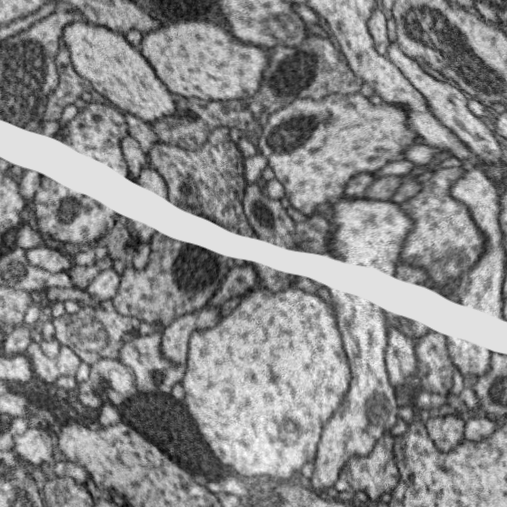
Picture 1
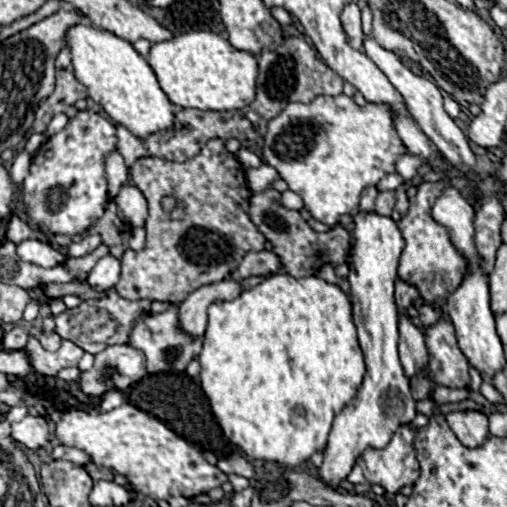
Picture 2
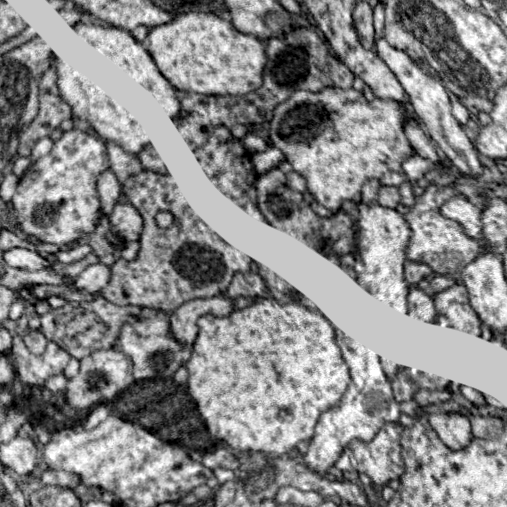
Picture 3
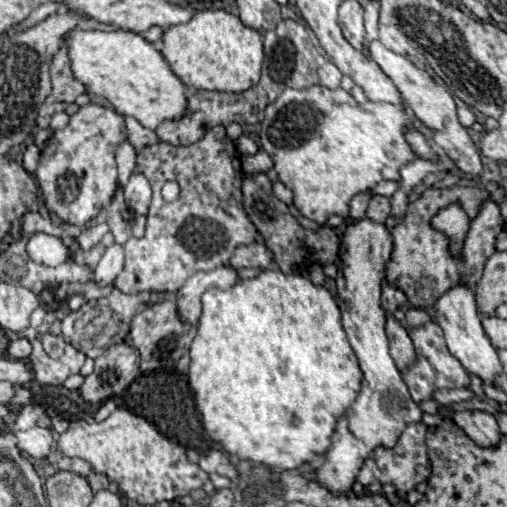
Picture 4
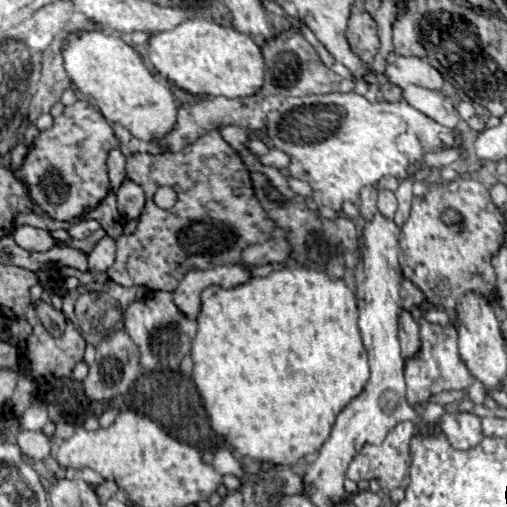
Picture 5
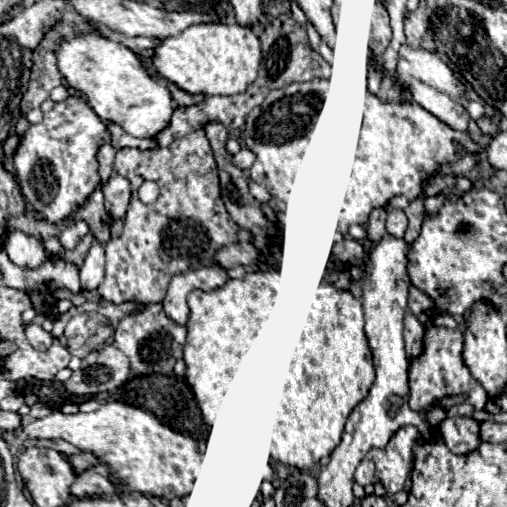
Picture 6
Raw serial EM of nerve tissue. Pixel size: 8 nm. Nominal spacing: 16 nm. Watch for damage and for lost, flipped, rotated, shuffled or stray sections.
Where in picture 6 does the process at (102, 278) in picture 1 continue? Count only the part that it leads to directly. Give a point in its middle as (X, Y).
(94, 273)

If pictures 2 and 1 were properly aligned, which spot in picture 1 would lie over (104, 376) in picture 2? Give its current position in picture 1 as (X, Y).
(100, 389)

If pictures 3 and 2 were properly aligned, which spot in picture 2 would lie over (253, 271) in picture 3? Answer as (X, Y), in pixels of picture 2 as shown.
(268, 250)

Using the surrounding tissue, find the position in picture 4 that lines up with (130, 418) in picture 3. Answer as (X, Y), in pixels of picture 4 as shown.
(135, 411)

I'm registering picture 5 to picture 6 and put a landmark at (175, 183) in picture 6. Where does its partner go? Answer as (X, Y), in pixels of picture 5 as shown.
(195, 188)

